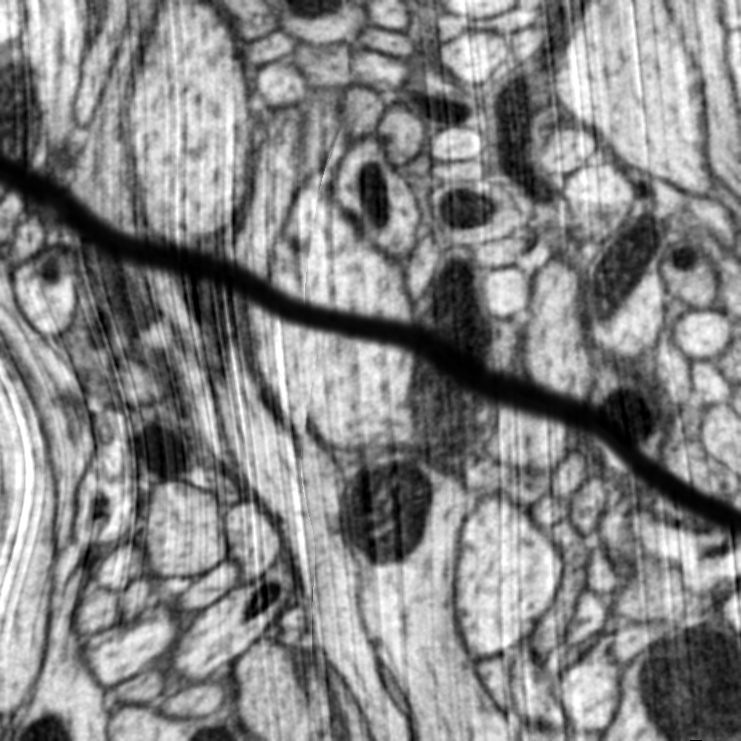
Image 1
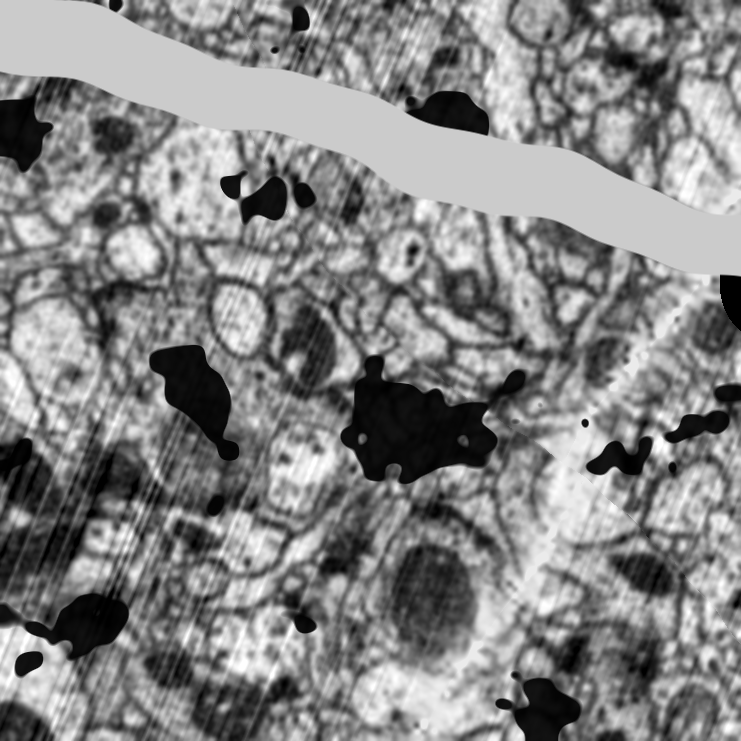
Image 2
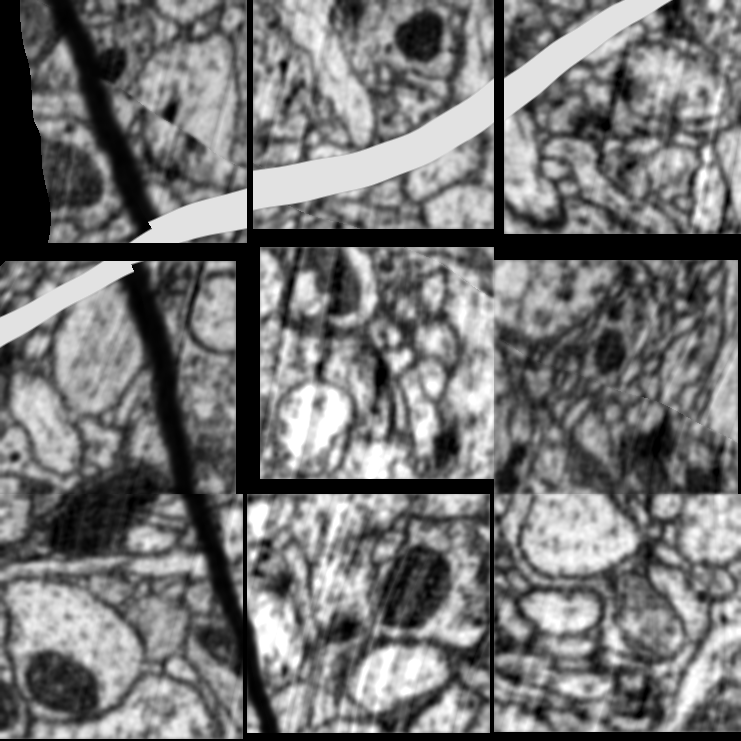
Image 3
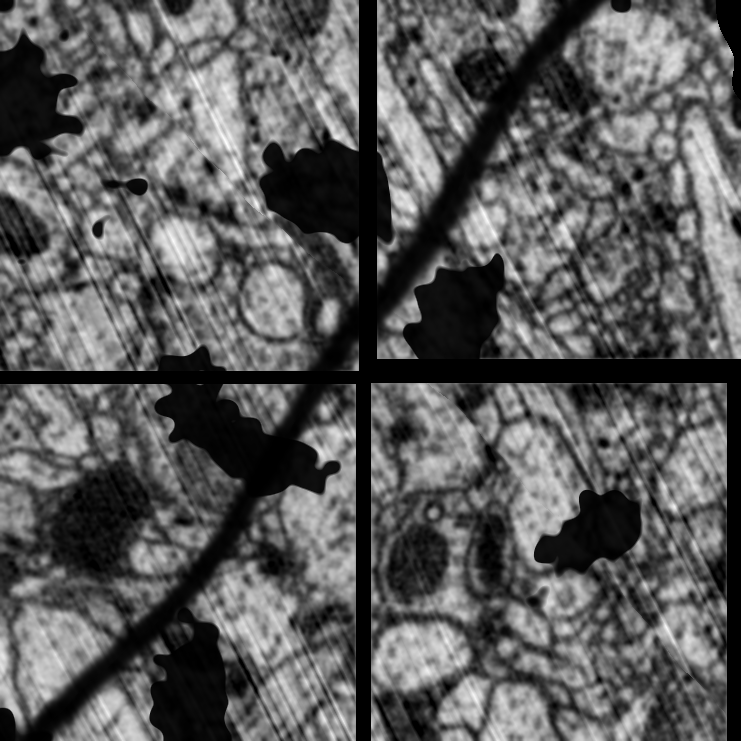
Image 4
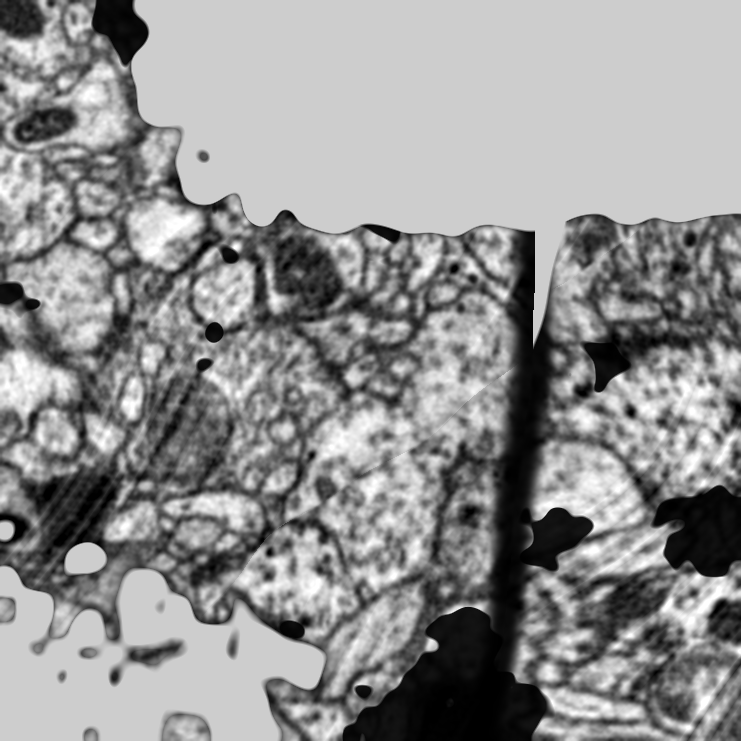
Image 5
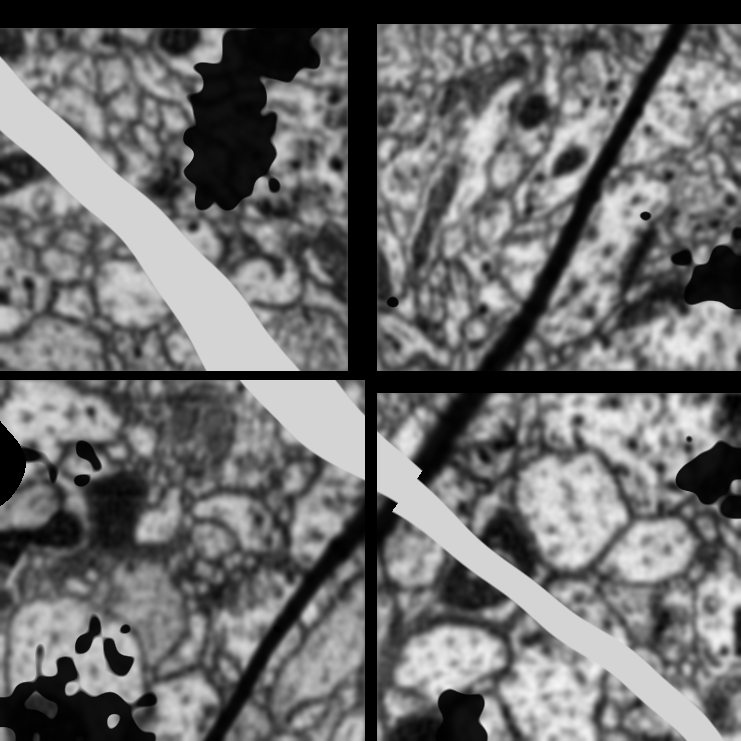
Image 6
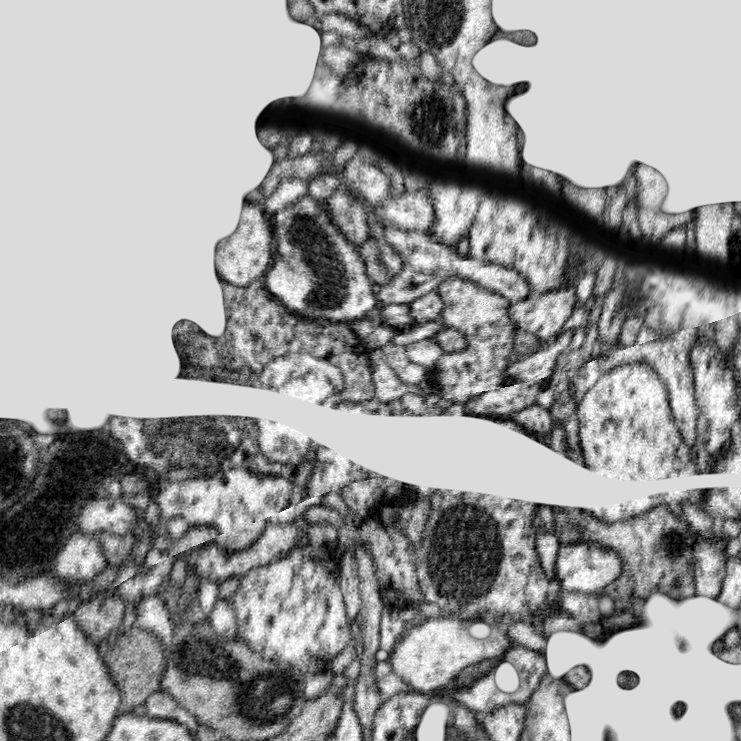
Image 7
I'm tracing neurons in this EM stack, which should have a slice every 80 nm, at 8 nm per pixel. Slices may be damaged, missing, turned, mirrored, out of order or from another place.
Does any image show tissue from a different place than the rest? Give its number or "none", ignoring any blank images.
1

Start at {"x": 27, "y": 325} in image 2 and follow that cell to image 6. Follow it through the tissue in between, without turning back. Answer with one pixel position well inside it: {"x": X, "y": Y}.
{"x": 64, "y": 356}

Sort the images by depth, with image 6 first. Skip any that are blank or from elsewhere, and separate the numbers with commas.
6, 5, 4, 3, 7, 2

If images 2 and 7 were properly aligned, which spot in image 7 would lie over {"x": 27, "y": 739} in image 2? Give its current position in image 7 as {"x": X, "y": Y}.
{"x": 40, "y": 737}

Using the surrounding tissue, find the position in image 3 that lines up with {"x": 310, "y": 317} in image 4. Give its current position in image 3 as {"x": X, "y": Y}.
{"x": 285, "y": 297}

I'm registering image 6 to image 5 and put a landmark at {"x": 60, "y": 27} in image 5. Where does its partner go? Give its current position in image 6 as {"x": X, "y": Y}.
{"x": 31, "y": 39}

